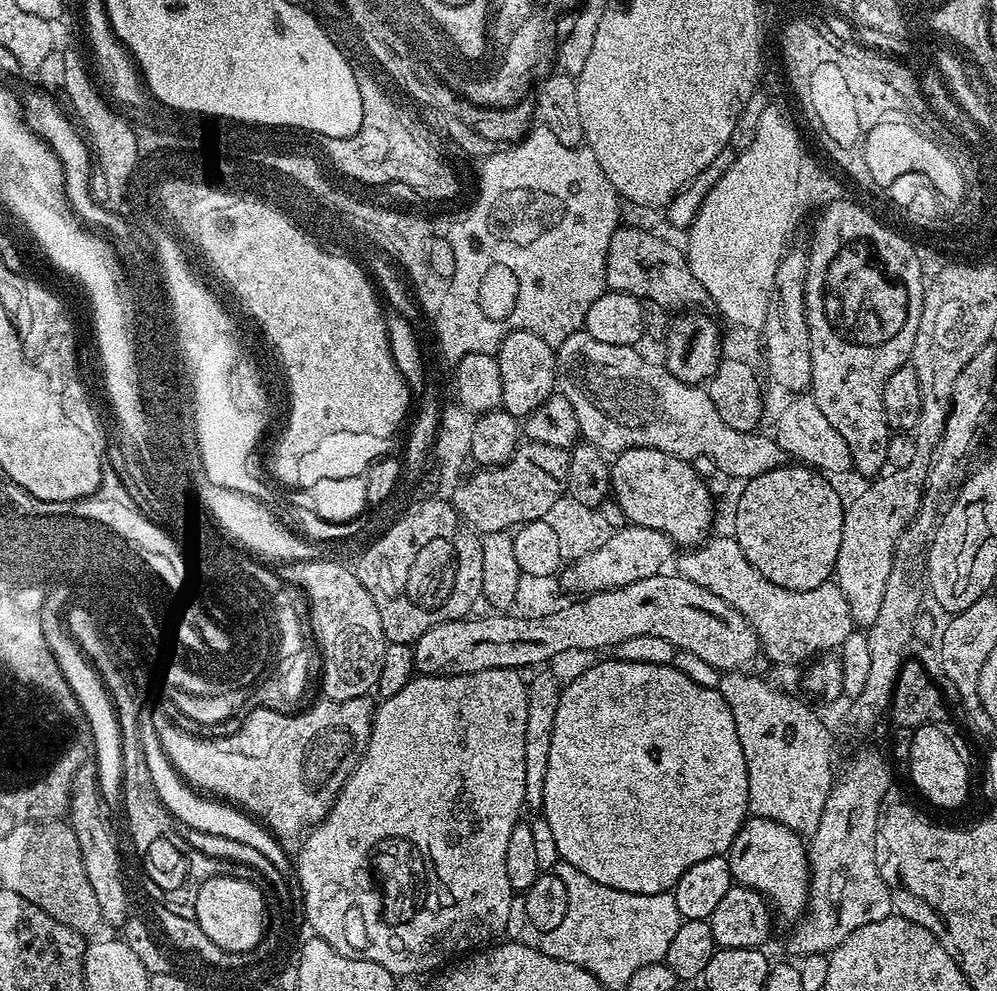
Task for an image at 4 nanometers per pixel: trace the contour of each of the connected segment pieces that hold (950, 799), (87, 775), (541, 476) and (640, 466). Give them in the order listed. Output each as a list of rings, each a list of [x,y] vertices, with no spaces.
[[[927,724],[911,733],[909,762],[906,772],[912,775],[912,784],[936,808],[960,808],[968,800],[972,772],[968,769],[968,748],[964,740],[944,724]]]
[[[93,759],[81,760],[75,776],[72,777],[70,793],[70,826],[78,838],[83,852],[84,869],[94,886],[98,898],[101,917],[117,926],[123,925],[130,916],[128,910],[128,892],[124,889],[124,880],[120,877],[120,852],[116,849],[116,836],[112,833],[112,820],[108,817],[109,805],[104,803],[100,785],[96,782],[96,764]]]
[[[525,441],[521,443],[507,463],[494,468],[479,469],[470,478],[465,477],[451,491],[450,503],[466,524],[477,533],[494,533],[519,527],[523,523],[543,519],[556,500],[565,493],[568,462],[567,449]]]
[[[628,448],[611,461],[610,467],[611,495],[624,511],[628,524],[662,530],[676,546],[696,546],[709,535],[712,492],[708,488],[711,487],[709,481],[693,470],[689,461],[653,448]]]

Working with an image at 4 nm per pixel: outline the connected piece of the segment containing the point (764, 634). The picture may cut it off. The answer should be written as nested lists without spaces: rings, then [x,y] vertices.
[[[731,535],[724,536],[721,540],[711,540],[703,546],[685,551],[688,553],[681,558],[679,571],[686,578],[690,578],[690,582],[706,586],[710,594],[718,594],[722,602],[738,610],[738,614],[742,614],[742,618],[746,618],[746,622],[750,622],[750,626],[758,634],[761,649],[771,663],[773,660],[776,664],[796,664],[799,660],[807,661],[809,658],[831,653],[839,649],[840,644],[846,642],[846,638],[854,631],[850,606],[839,584],[829,582],[822,586],[814,586],[814,590],[786,590],[786,586],[778,586],[770,582],[770,578],[762,578],[762,574],[754,570],[754,566],[746,558],[746,554],[742,554],[738,542]]]

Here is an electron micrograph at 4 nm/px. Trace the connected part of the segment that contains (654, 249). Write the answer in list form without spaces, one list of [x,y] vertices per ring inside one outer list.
[[[617,228],[610,238],[606,262],[606,285],[613,292],[643,298],[649,305],[676,310],[700,310],[709,303],[706,290],[688,265],[687,255],[668,240],[647,232],[644,228]]]

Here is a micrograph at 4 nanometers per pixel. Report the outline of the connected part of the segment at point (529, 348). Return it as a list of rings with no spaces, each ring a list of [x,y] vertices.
[[[532,331],[511,332],[495,353],[498,374],[502,374],[502,408],[511,416],[523,418],[553,395],[556,385],[556,354],[553,345]]]

